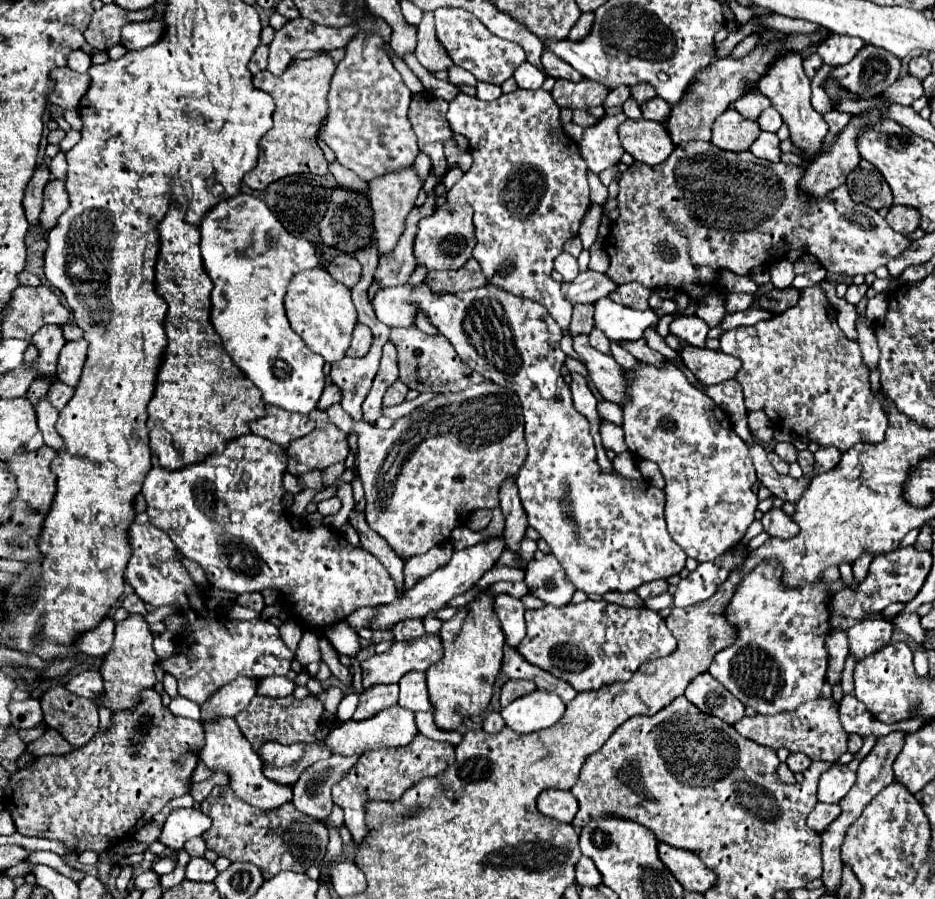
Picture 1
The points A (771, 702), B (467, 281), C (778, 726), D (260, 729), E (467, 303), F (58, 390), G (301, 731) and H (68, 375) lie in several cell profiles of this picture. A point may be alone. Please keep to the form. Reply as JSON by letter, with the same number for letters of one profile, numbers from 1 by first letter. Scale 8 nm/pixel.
{"A":1,"B":2,"C":3,"D":4,"E":5,"F":6,"G":4,"H":7}

